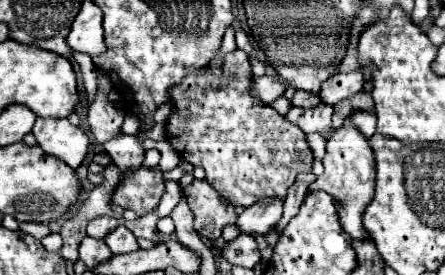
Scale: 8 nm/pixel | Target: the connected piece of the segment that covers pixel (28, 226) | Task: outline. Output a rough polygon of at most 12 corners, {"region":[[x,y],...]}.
{"region":[[21,223],[19,229],[43,239],[49,235],[49,227],[45,223]]}

